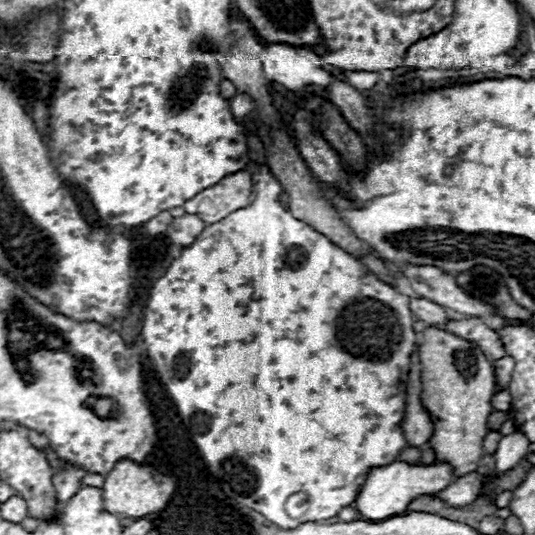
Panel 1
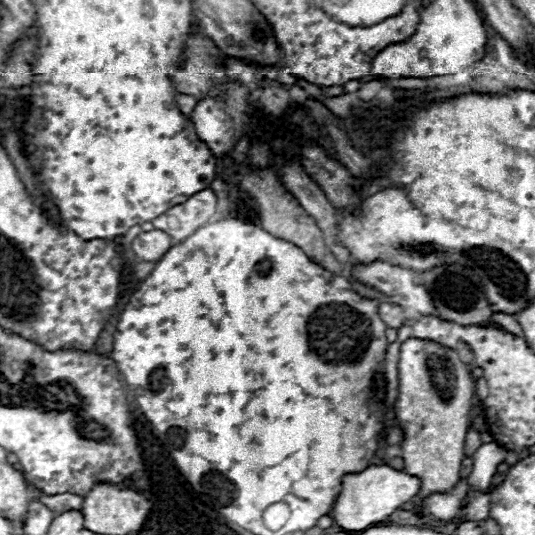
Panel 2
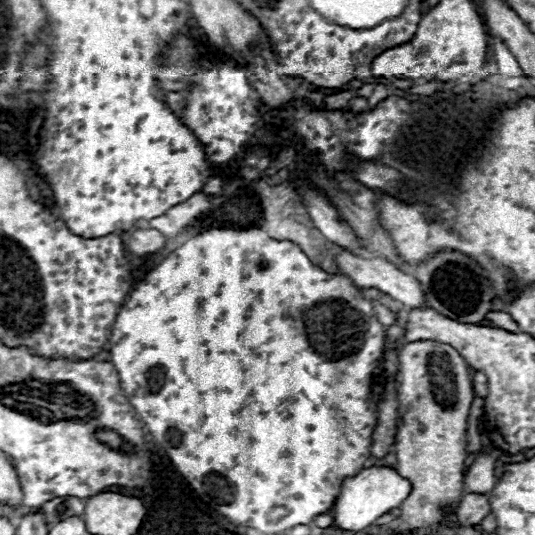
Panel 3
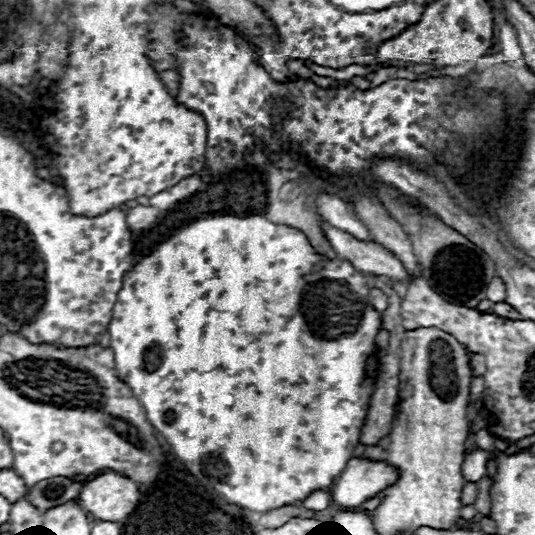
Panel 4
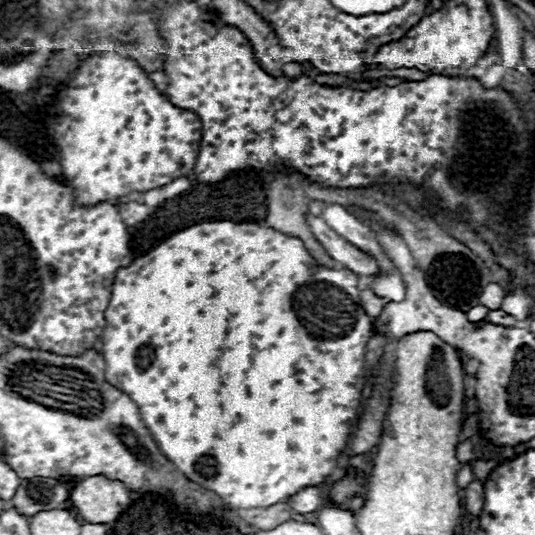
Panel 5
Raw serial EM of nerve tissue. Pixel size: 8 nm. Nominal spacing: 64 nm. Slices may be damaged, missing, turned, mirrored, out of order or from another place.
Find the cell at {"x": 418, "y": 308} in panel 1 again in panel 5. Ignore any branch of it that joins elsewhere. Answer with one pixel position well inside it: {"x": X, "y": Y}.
{"x": 371, "y": 303}

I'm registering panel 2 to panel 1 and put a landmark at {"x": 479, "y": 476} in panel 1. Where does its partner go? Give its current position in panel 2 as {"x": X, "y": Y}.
{"x": 458, "y": 482}

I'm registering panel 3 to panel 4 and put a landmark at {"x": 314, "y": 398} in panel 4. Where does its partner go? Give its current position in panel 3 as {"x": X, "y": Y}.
{"x": 316, "y": 415}

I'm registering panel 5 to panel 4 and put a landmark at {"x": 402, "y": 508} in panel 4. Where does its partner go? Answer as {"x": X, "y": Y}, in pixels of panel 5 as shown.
{"x": 392, "y": 512}

